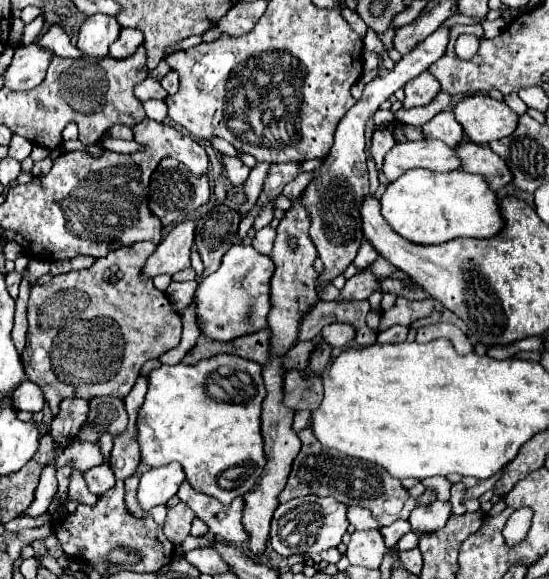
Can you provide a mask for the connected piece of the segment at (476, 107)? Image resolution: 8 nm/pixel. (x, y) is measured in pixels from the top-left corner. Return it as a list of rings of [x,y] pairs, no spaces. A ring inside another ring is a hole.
[[[487,94],[463,98],[455,106],[455,118],[463,126],[469,140],[475,144],[489,144],[509,136],[519,122],[519,116],[501,100]]]

